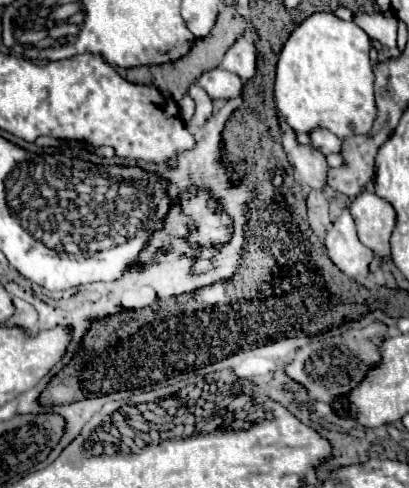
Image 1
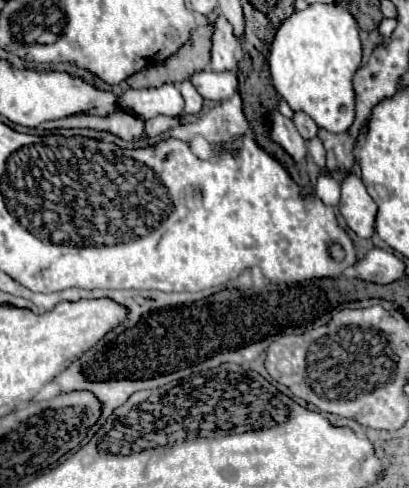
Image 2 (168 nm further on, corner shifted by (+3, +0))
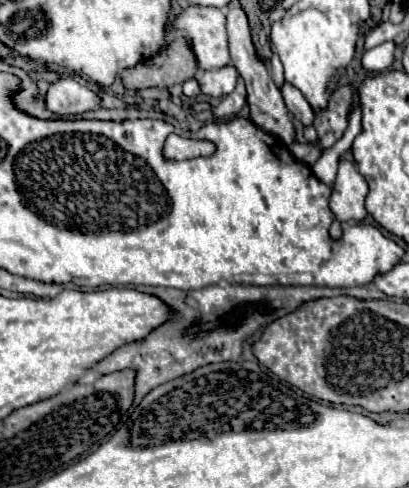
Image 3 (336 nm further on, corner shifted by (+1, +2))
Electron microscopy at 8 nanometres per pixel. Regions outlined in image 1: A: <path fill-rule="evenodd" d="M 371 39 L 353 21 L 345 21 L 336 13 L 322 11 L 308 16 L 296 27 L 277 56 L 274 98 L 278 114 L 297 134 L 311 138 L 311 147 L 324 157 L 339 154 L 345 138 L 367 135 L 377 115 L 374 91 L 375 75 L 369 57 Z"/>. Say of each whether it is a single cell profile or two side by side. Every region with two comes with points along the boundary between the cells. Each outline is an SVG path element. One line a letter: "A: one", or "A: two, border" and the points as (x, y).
A: two, border (308, 134), (313, 129), (324, 127), (332, 131), (342, 141)

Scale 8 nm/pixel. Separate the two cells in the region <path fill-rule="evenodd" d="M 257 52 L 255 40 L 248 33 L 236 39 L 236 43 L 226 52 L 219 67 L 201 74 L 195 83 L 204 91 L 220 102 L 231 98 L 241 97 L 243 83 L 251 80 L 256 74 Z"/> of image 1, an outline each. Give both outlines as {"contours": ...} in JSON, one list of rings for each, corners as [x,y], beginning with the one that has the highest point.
{"contours":[[[[248,33],[236,39],[236,43],[226,52],[219,67],[238,75],[243,82],[251,80],[256,74],[257,52],[255,40]]],[[[217,67],[201,74],[195,83],[202,87],[213,100],[218,101],[218,98],[222,98],[220,102],[225,102],[231,98],[241,97],[244,82],[233,72]]]]}

